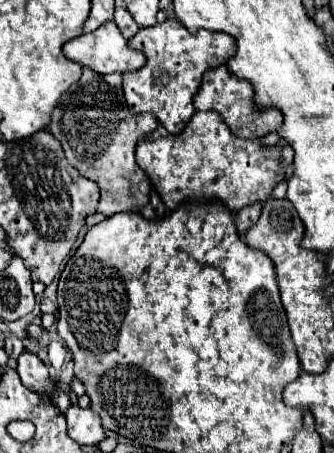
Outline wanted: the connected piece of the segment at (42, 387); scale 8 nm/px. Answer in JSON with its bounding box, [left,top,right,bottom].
[17,351,53,391]

